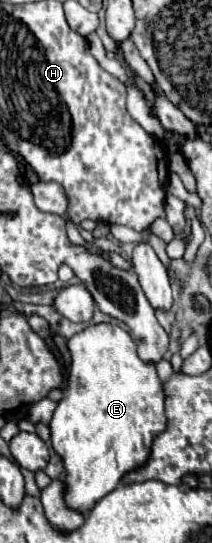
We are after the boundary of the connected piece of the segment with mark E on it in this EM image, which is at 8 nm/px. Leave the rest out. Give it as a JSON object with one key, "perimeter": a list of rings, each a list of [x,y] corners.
{"perimeter":[[[112,323],[88,325],[82,333],[66,341],[72,363],[64,395],[58,401],[54,417],[50,421],[50,441],[56,455],[64,465],[64,503],[68,509],[88,513],[104,495],[114,491],[122,477],[130,471],[138,471],[150,457],[152,441],[166,429],[164,415],[164,389],[152,363],[144,363],[128,331]]]}

